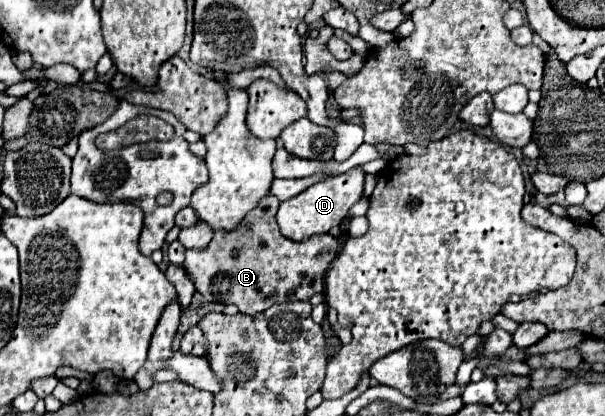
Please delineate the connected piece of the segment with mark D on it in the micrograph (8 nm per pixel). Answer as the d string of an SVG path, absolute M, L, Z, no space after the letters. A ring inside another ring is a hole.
M357 166L345 174L325 178L325 180L313 184L311 188L307 188L305 192L301 192L299 196L293 196L293 198L281 202L279 212L277 212L277 224L281 228L281 234L289 240L303 242L315 234L329 232L333 226L341 224L347 218L351 206L355 202L359 202L359 198L363 196L363 182L365 182L365 172Z

